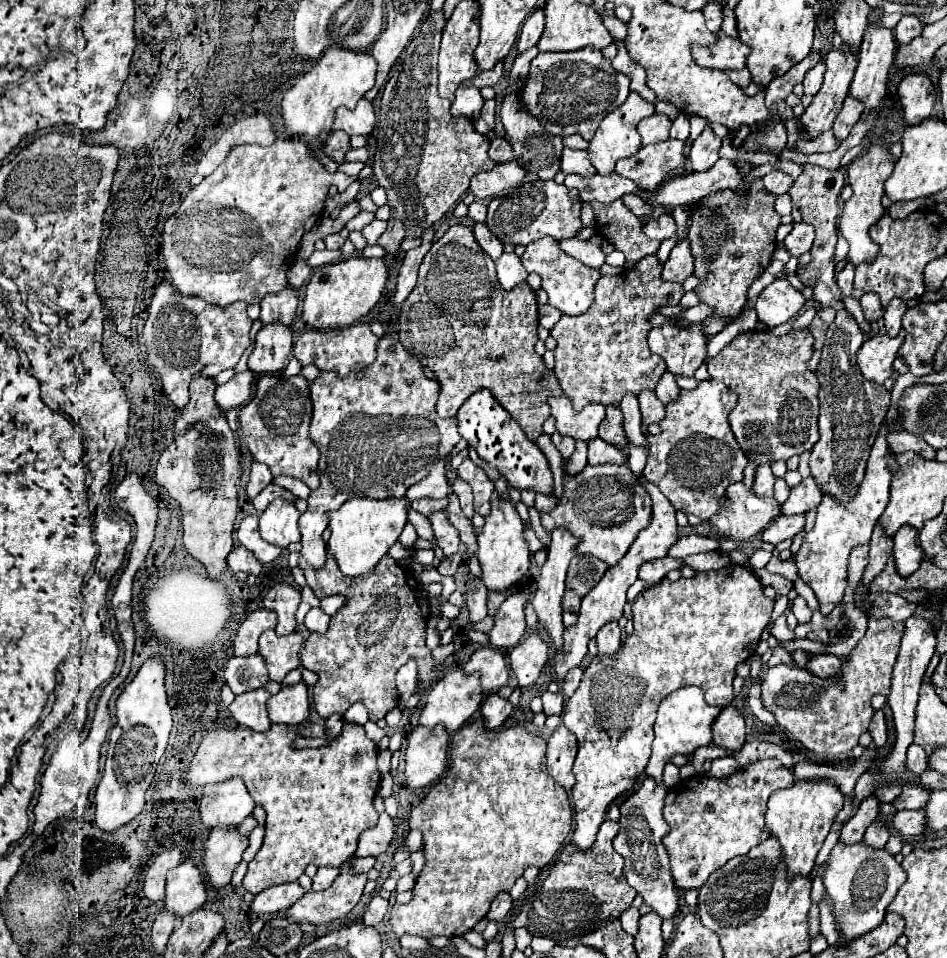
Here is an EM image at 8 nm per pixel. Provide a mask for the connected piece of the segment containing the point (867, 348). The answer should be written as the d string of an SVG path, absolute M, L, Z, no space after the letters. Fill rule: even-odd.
M880 332L874 338L866 340L858 352L858 358L856 358L864 378L884 384L894 374L892 362L896 358L902 342L904 342L904 332L900 332L894 338Z

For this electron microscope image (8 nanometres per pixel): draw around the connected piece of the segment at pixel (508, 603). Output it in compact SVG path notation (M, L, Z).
M520 590L520 592L514 592L510 594L502 606L498 608L494 620L494 628L488 632L490 636L490 644L500 648L500 650L508 650L508 648L514 648L524 632L526 632L526 620L524 620L524 610L526 610L526 604L530 602L532 594L526 592L526 590Z

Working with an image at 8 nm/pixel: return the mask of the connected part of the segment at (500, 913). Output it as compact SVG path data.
M498 894L498 896L494 898L494 902L492 902L488 914L486 914L486 920L502 922L504 916L508 914L510 906L512 906L512 898L510 898L510 894Z

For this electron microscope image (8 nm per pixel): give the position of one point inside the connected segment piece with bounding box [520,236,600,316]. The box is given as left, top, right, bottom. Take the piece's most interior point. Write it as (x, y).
(569, 284)

